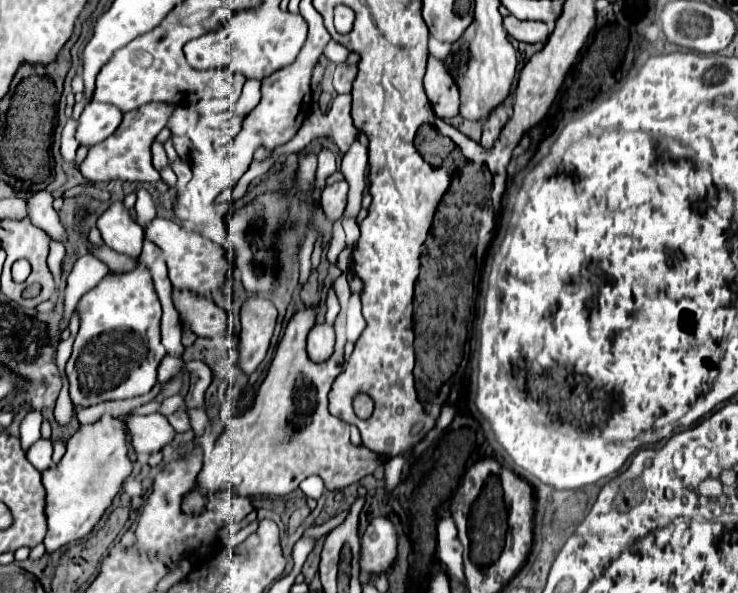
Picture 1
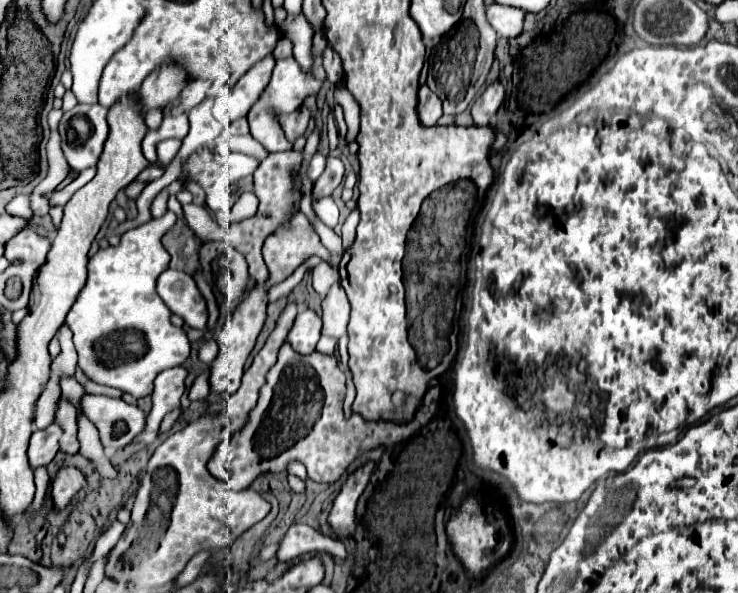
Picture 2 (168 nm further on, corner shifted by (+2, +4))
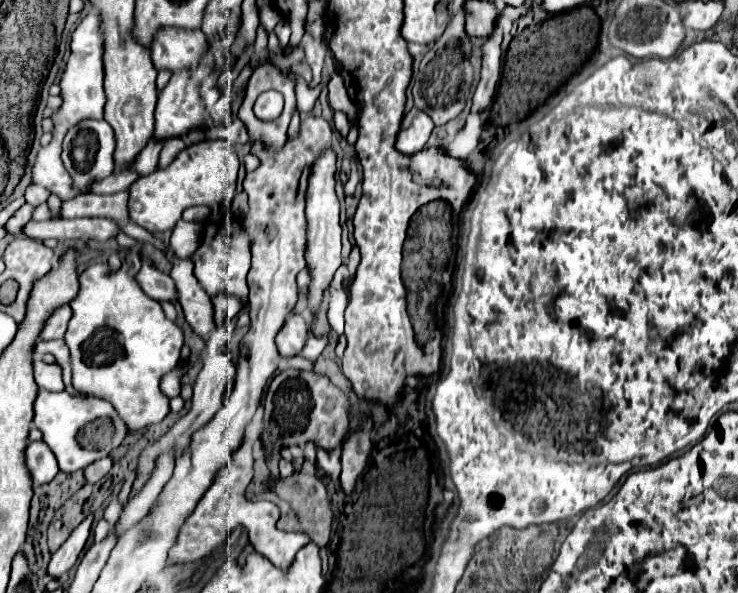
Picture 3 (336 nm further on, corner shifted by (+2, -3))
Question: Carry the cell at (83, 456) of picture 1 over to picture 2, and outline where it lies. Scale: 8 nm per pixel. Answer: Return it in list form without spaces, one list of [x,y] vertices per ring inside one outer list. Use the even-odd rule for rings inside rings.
[[[64,465],[52,479],[52,501],[56,511],[64,511],[72,505],[74,497],[86,487],[86,473],[74,465]]]

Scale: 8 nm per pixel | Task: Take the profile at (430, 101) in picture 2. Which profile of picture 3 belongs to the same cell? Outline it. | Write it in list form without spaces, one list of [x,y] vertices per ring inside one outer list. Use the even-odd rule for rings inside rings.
[[[412,108],[400,124],[400,132],[396,138],[396,150],[406,156],[412,156],[412,154],[424,150],[432,128],[434,128],[432,118],[428,114],[424,114],[422,110]]]

